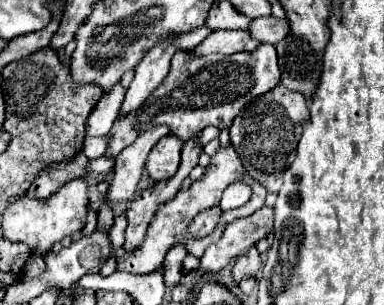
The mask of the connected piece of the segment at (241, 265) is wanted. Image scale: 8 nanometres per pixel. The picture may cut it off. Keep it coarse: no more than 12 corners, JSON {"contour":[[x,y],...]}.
{"contour":[[257,247],[245,251],[235,267],[233,277],[239,283],[245,275],[257,275],[261,255]]}

